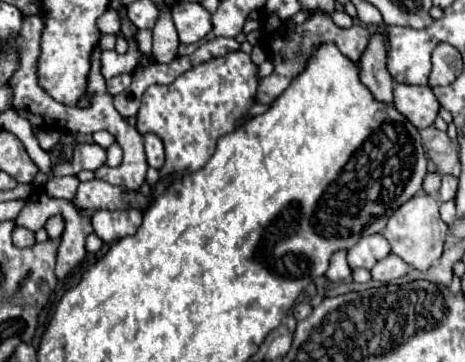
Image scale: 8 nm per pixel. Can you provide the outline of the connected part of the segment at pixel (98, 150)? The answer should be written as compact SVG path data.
M79 144L75 148L73 160L71 162L59 162L53 166L53 174L57 176L75 176L81 170L97 170L99 166L103 166L107 160L107 154L101 146L97 144Z

